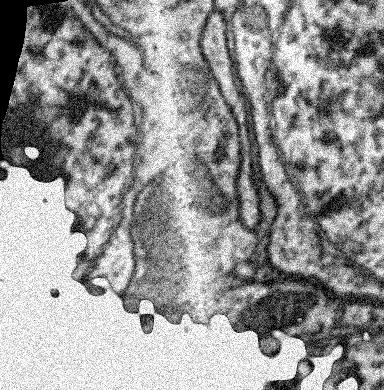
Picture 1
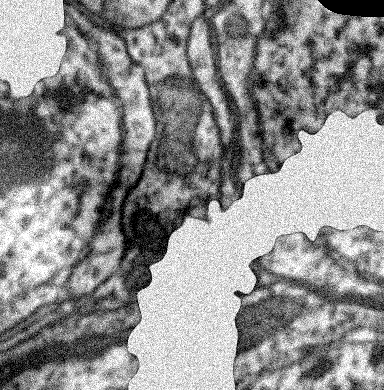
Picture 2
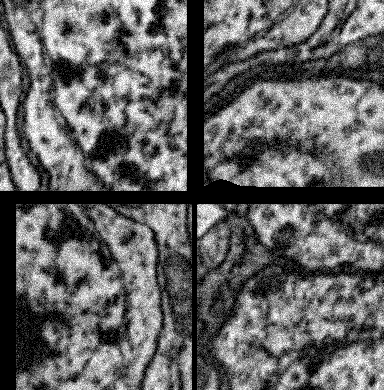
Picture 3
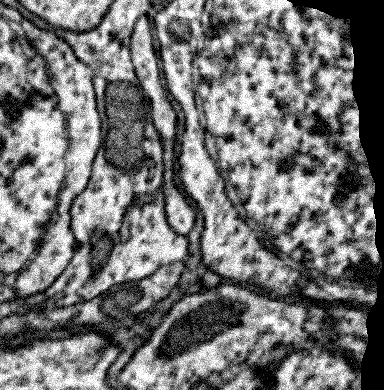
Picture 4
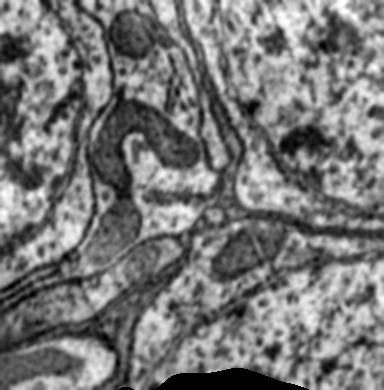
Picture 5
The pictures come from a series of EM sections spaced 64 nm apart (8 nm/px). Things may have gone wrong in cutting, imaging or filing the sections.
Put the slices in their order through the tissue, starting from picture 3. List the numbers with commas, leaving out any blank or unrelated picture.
3, 4, 2, 1, 5

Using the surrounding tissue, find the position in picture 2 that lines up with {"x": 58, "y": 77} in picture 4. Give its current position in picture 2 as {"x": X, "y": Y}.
{"x": 115, "y": 75}

